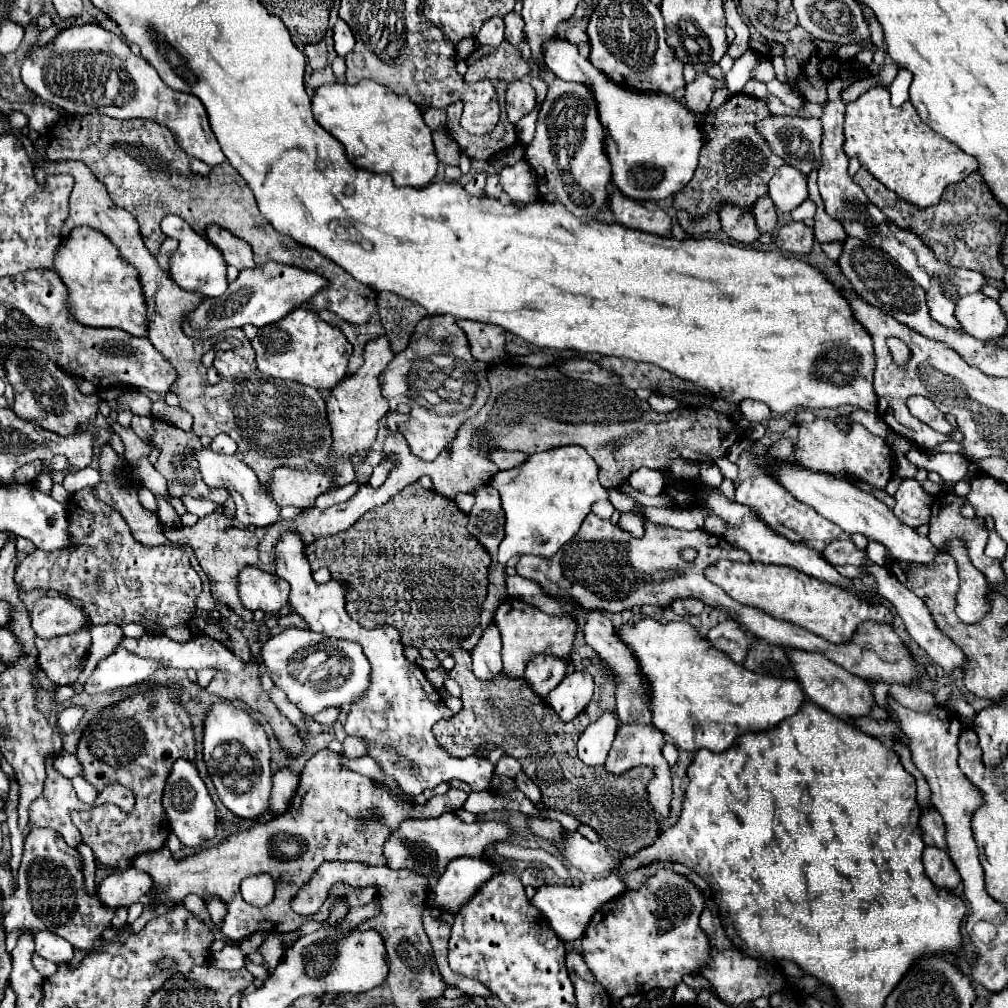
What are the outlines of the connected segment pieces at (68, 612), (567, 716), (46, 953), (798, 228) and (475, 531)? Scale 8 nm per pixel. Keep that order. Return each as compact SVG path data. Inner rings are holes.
M41 597L29 613L31 627L37 637L53 639L57 635L75 633L87 625L87 617L65 597Z
M573 671L547 695L547 703L559 713L561 719L571 721L585 711L593 695L593 677L585 671Z
M39 931L35 935L35 953L53 963L69 963L73 959L73 945L51 931Z
M789 223L785 227L779 229L775 245L779 245L783 251L787 253L795 253L795 255L807 255L811 253L815 235L813 229L805 223Z
M485 483L473 495L475 503L469 513L467 531L487 547L487 551L493 555L493 565L497 565L497 547L503 539L503 525L505 525L499 493Z

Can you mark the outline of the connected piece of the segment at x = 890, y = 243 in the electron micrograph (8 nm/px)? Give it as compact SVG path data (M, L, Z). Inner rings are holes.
M837 77L829 81L827 85L829 97L827 97L823 115L821 115L823 143L821 143L821 167L819 167L817 185L821 191L825 211L845 227L847 237L861 239L865 245L871 245L871 247L881 247L881 251L893 257L913 277L913 281L925 289L927 303L929 303L929 315L933 317L933 321L941 323L947 329L953 327L959 331L961 325L957 323L957 317L955 317L957 299L961 299L967 293L979 291L981 285L985 285L985 277L977 271L969 271L963 267L949 267L949 263L939 263L933 251L929 251L929 247L921 243L921 237L913 235L913 231L901 231L901 227L897 227L891 219L885 219L885 215L881 213L881 209L875 203L869 203L869 197L861 191L861 185L857 185L855 177L849 175L849 159L843 151L845 103L841 101L841 87L843 87L843 81L839 81Z

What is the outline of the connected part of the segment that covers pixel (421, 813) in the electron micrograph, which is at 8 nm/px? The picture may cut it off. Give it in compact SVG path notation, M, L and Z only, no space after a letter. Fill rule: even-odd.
M331 749L317 751L307 761L307 765L305 765L305 769L301 773L299 789L297 789L295 797L291 799L291 805L285 811L285 815L273 817L267 823L255 823L249 831L233 833L225 841L221 841L219 845L203 849L203 851L193 853L193 855L187 855L185 859L175 859L167 847L161 847L159 851L153 851L153 853L141 853L131 861L131 867L137 867L139 871L145 871L153 879L151 893L155 897L165 897L165 899L171 899L171 901L181 901L189 893L195 893L199 897L211 897L211 895L221 897L221 901L227 907L227 915L221 921L221 933L225 937L229 937L229 939L243 941L245 937L249 937L251 933L257 933L257 931L259 933L269 933L269 931L289 933L289 931L295 931L307 917L301 917L301 915L293 913L289 909L289 899L297 893L301 883L307 881L309 875L323 861L347 859L347 861L367 861L371 865L385 865L385 857L383 857L385 839L389 839L389 835L393 833L393 827L397 827L397 823L401 823L401 819L437 817L437 815L441 815L445 811L461 809L465 799L467 799L467 793L451 789L445 795L431 797L431 801L427 801L427 805L411 805L411 803L399 801L389 791L379 789L369 777L363 777L361 773L355 773L355 771L347 769L343 765L343 757L345 757L343 753L335 753ZM259 873L281 875L279 877L281 881L275 881L275 899L273 899L273 903L269 903L269 905L265 905L261 909L245 903L241 893L239 893L241 879L251 877L251 875L259 875Z

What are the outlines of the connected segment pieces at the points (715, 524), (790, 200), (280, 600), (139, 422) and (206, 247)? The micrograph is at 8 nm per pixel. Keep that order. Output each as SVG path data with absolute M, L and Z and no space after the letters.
M711 515L707 521L705 521L705 527L703 527L705 531L709 531L711 535L725 535L725 531L727 531L727 525L725 525L725 521L721 521L721 519L717 519L717 515Z
M783 165L769 181L769 195L781 213L793 211L807 199L807 175L801 175L795 167Z
M259 567L241 569L237 589L241 603L251 611L261 609L263 613L277 613L289 599L287 581L279 579L275 573L265 573Z
M133 415L133 419L131 419L131 429L133 429L141 439L145 439L149 445L151 445L151 433L153 433L151 423L153 423L151 417L139 417L139 415Z
M167 215L161 221L161 229L167 237L173 237L179 241L177 251L171 255L169 259L169 275L171 279L185 291L193 291L193 293L201 293L205 297L219 297L225 293L227 289L227 279L225 279L225 261L223 255L217 247L213 247L211 243L207 243L201 235L197 235L181 217L177 215Z

